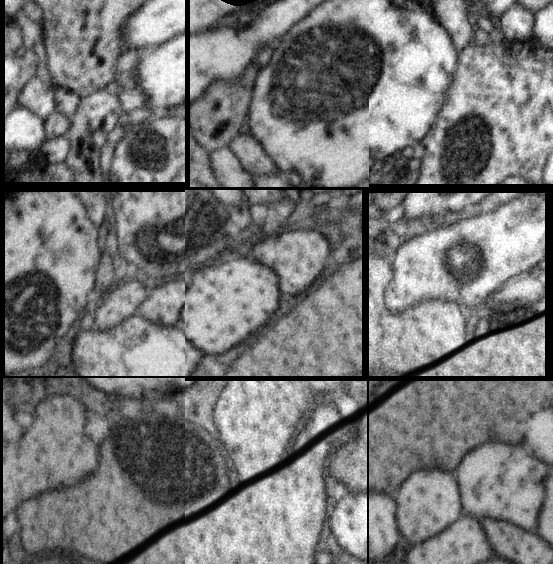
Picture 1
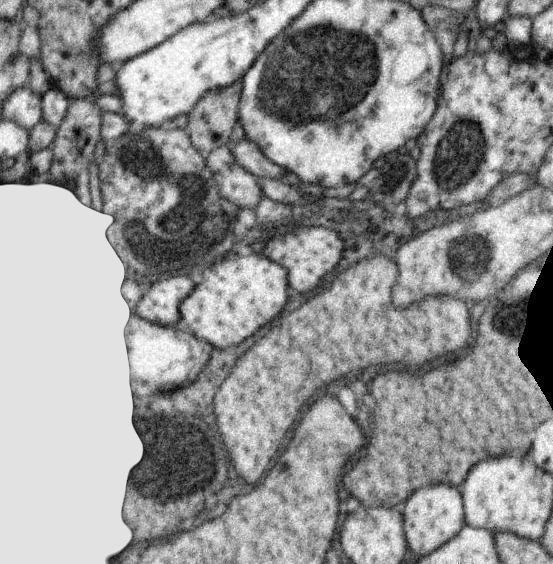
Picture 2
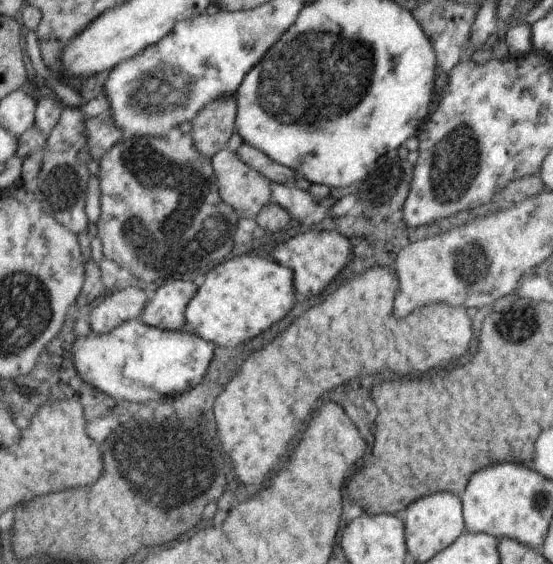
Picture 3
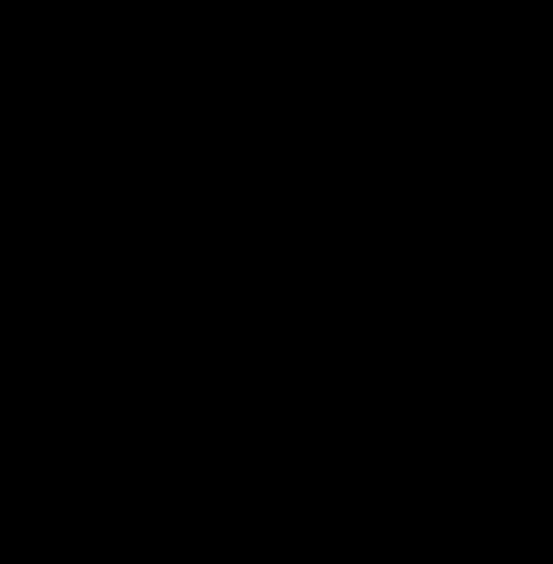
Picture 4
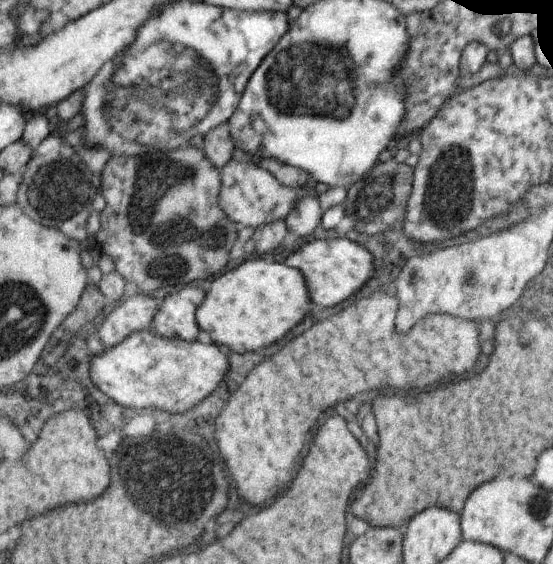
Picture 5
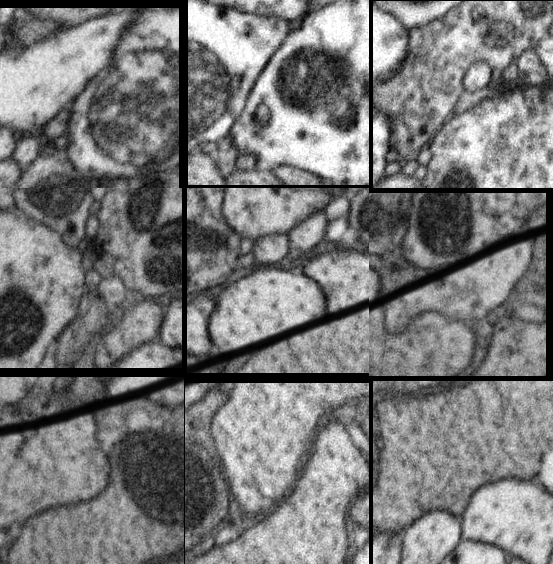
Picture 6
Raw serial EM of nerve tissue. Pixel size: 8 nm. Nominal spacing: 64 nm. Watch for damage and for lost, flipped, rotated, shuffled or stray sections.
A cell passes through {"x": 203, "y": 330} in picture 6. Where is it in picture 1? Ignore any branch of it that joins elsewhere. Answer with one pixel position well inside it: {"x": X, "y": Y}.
{"x": 166, "y": 304}

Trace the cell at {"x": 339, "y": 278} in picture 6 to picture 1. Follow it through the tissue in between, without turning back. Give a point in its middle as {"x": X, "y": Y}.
{"x": 297, "y": 257}

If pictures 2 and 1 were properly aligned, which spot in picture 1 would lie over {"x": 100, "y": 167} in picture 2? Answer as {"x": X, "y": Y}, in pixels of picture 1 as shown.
{"x": 106, "y": 164}

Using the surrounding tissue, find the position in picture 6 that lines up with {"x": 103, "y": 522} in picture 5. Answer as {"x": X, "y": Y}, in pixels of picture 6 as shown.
{"x": 99, "y": 515}

